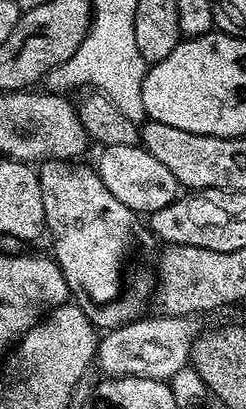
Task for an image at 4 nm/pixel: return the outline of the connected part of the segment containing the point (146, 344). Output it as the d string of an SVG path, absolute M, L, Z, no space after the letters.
M144 315L137 321L130 321L116 329L104 332L99 339L97 350L97 369L107 377L144 377L170 382L178 378L179 373L188 368L191 360L191 348L199 336L200 326L194 325L191 317L164 317L162 315Z

